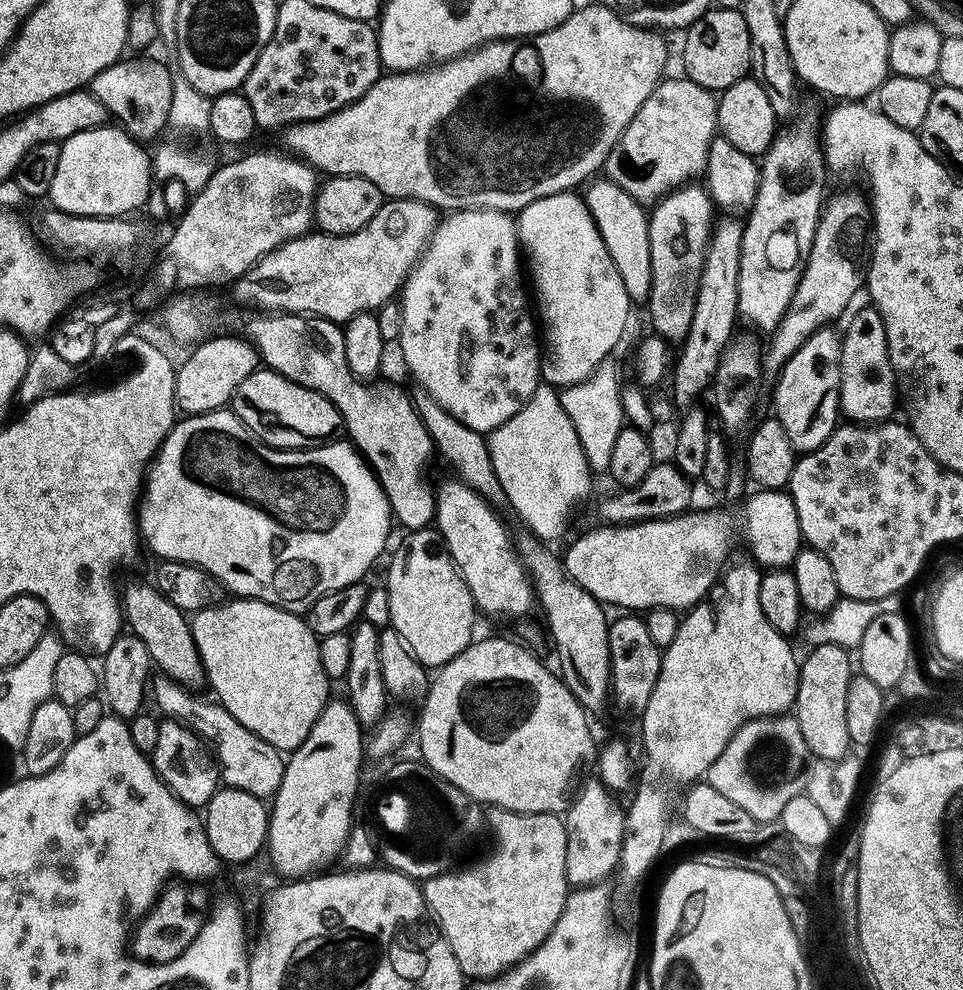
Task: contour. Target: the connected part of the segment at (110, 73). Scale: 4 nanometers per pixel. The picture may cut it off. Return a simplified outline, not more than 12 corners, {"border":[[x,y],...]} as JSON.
{"border":[[121,58],[90,91],[137,142],[169,127],[174,72]]}

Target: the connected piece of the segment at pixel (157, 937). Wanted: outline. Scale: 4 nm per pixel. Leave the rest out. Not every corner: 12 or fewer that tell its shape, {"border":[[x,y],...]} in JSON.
{"border":[[196,882],[161,891],[131,933],[150,964],[187,953],[210,908]]}

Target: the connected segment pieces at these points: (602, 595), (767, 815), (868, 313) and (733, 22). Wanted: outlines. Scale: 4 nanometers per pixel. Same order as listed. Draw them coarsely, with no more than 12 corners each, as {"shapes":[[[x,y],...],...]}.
{"shapes":[[[724,512],[599,526],[568,577],[620,610],[691,610],[732,552]],[[795,715],[733,734],[706,783],[750,818],[776,822],[805,791]],[[875,306],[842,332],[840,410],[887,421],[898,381]],[[739,8],[683,33],[687,79],[717,94],[751,73]]]}

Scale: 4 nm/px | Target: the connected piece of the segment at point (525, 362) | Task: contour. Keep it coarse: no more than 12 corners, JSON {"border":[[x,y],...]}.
{"border":[[439,221],[398,293],[419,387],[491,434],[542,382],[518,224]]}

